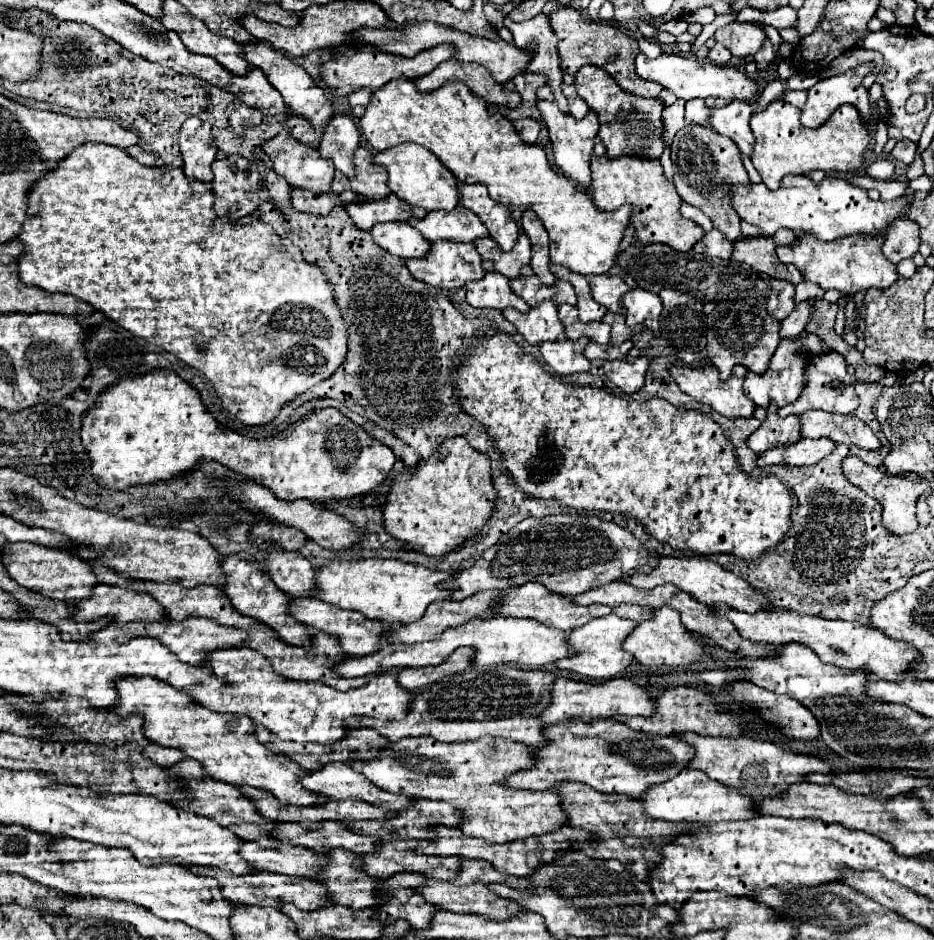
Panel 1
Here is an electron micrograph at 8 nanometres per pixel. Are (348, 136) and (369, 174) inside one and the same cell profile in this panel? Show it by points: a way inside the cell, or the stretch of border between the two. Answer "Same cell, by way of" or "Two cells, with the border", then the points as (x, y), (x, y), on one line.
Two cells, with the border (335, 170), (341, 171), (346, 177), (354, 178), (356, 174), (355, 165), (353, 164), (354, 153), (356, 152), (356, 149), (363, 144)

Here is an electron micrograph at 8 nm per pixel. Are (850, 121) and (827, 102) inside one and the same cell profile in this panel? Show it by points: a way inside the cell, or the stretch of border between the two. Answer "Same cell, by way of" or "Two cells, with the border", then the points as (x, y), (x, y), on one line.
Two cells, with the border (815, 128), (826, 123), (830, 115), (840, 105), (845, 104), (853, 105), (857, 112), (860, 113), (861, 120), (867, 124), (872, 124)

